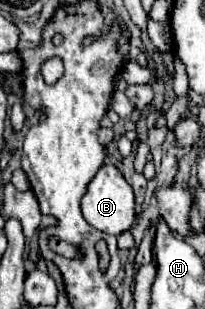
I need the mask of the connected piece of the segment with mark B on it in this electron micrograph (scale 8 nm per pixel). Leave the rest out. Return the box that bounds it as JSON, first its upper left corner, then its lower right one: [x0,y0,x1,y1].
[81,164,135,234]

